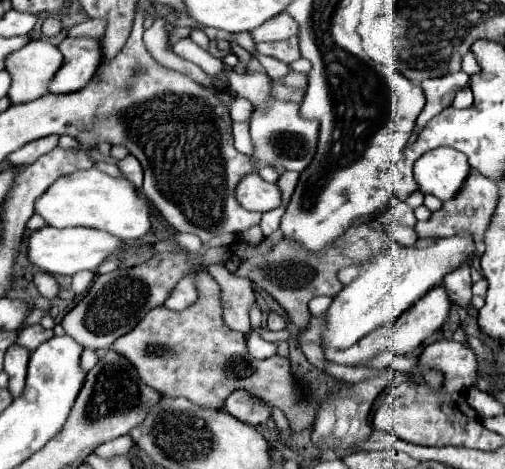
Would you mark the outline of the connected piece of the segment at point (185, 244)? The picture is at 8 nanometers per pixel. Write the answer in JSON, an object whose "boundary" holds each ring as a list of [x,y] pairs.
{"boundary":[[[176,234],[176,240],[178,240],[180,248],[184,248],[184,250],[188,250],[192,254],[200,252],[200,248],[202,248],[200,238],[198,236],[192,236],[192,234]]]}

